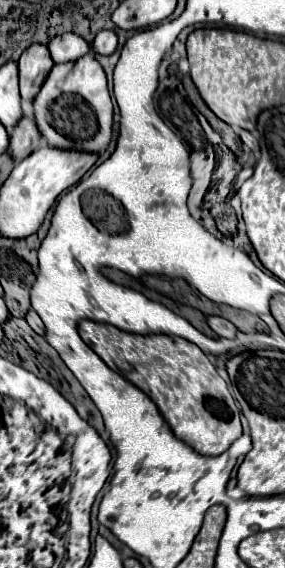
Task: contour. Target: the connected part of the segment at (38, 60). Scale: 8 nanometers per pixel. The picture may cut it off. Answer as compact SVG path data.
M33 44L21 54L21 58L19 58L19 94L23 98L25 112L31 112L29 104L41 90L51 68L53 68L53 60L51 60L47 46L43 46L43 44Z

